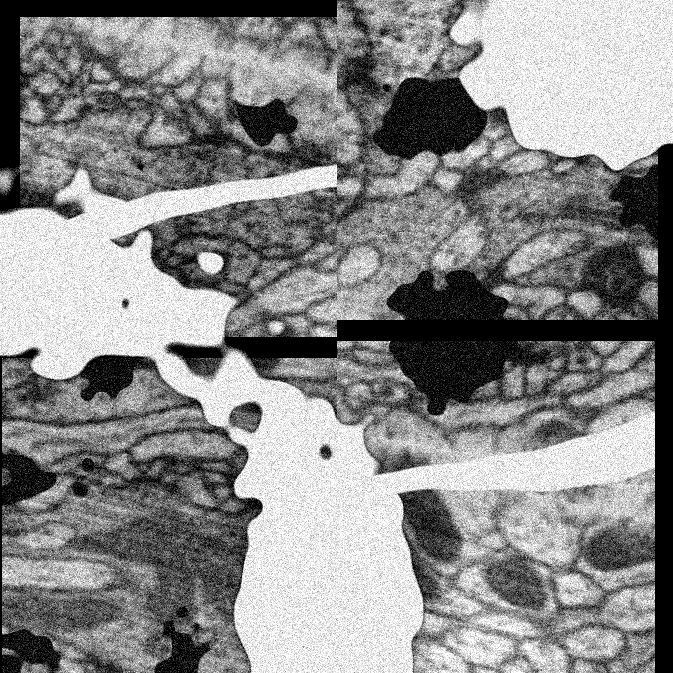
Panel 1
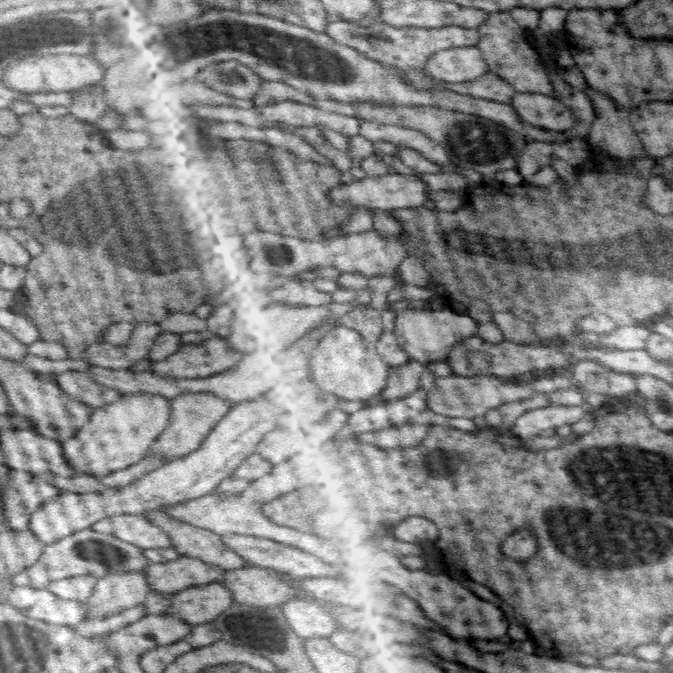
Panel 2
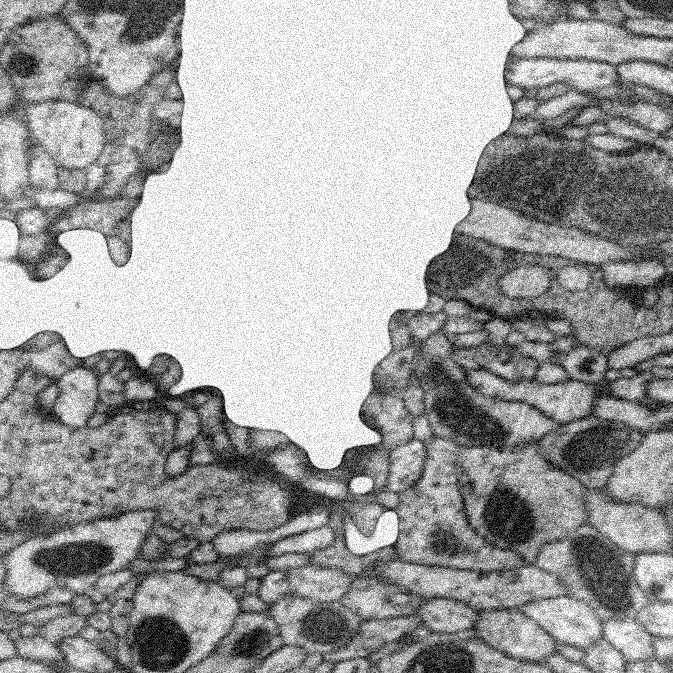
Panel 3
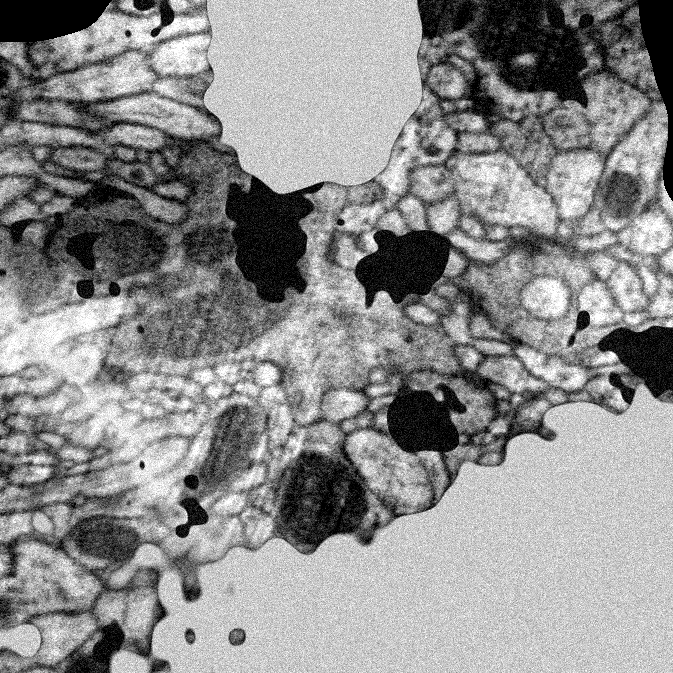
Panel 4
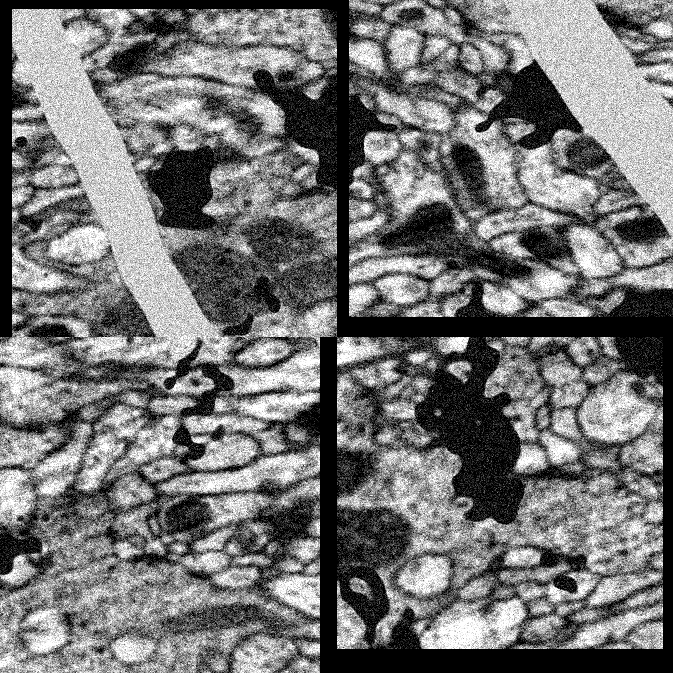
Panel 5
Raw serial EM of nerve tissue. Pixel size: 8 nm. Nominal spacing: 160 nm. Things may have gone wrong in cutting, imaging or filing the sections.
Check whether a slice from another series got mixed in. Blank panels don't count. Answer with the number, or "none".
none

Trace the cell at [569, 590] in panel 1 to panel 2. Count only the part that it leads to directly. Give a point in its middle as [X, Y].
[235, 439]

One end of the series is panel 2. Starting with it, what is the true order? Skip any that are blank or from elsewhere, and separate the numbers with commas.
2, 5, 1, 3, 4

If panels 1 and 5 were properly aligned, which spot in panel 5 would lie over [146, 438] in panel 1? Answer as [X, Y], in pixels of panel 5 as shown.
[235, 112]

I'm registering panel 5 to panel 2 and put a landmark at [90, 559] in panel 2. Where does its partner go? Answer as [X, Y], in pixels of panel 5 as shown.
[545, 277]

